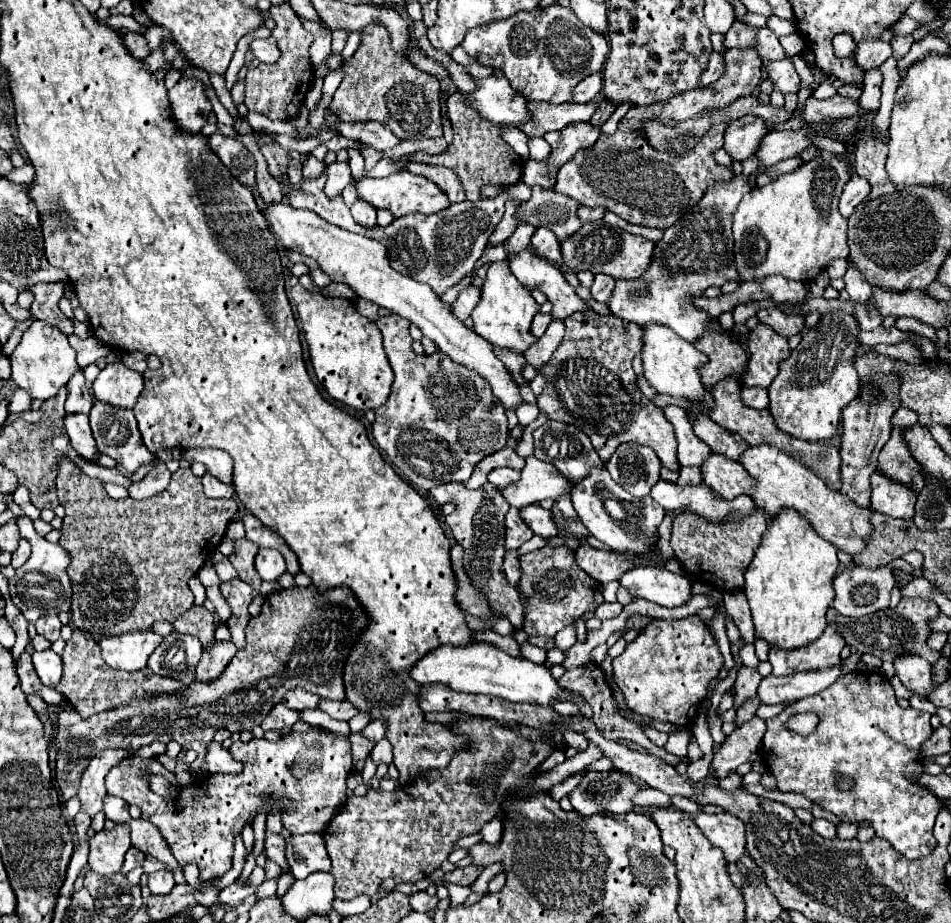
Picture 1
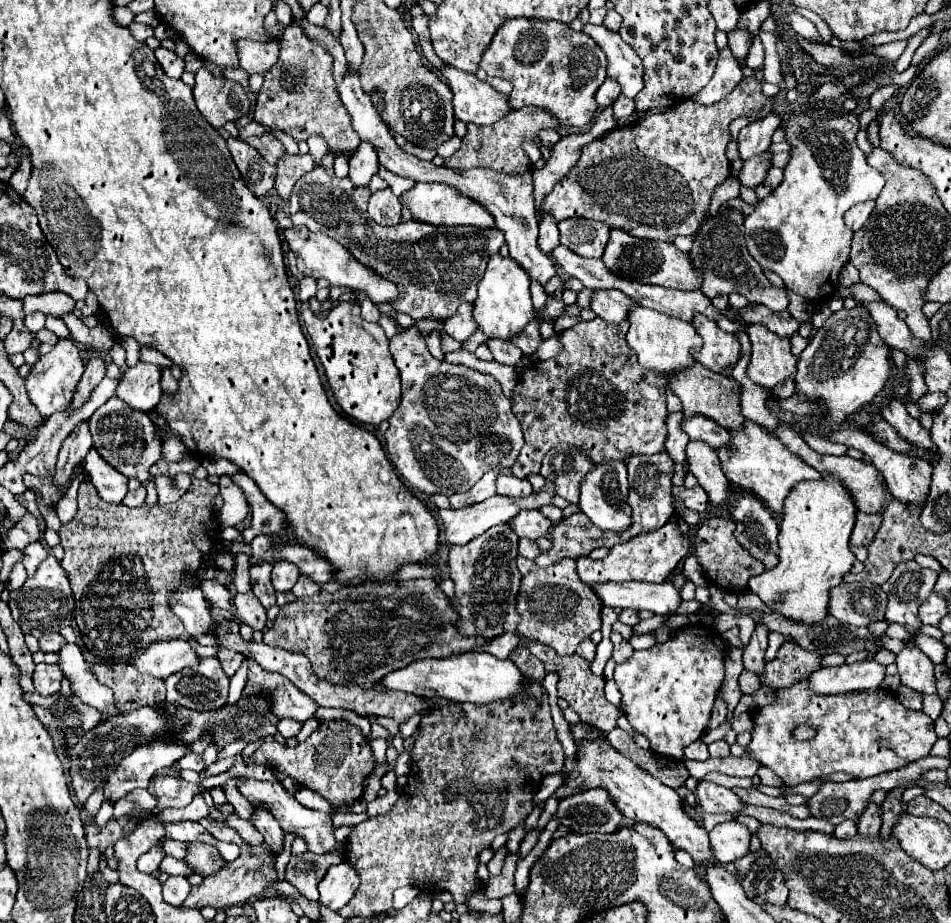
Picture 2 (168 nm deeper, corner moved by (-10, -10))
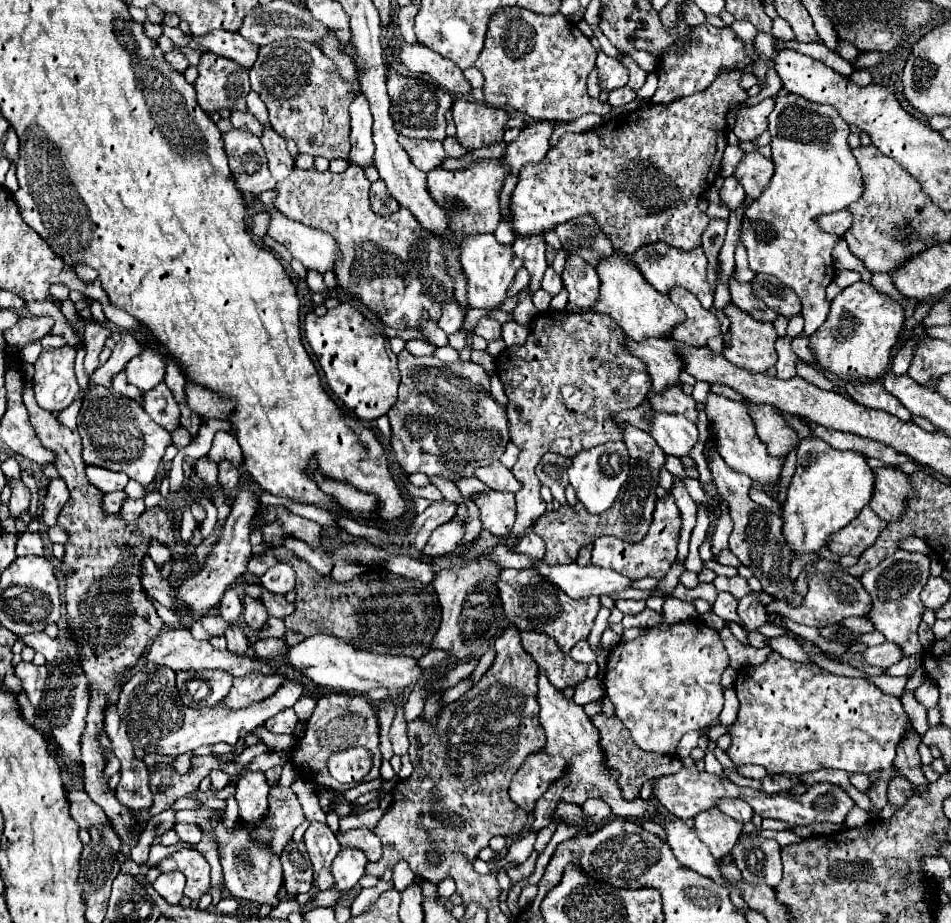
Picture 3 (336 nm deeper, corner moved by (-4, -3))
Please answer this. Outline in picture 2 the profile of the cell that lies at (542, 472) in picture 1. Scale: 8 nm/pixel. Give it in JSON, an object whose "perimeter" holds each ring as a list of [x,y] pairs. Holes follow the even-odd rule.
{"perimeter":[[[545,481],[545,487],[541,491],[535,491],[527,497],[521,497],[521,499],[505,499],[501,495],[495,495],[491,499],[487,499],[485,503],[475,503],[473,507],[461,507],[457,511],[453,509],[441,509],[439,511],[439,517],[443,521],[443,527],[445,527],[445,537],[447,537],[447,543],[457,543],[457,545],[465,545],[469,543],[473,537],[481,535],[483,531],[487,531],[489,527],[493,525],[499,525],[501,521],[507,523],[509,519],[513,519],[513,515],[517,515],[517,511],[523,511],[523,509],[541,509],[543,505],[549,505],[553,501],[557,493],[553,493],[553,481]]]}

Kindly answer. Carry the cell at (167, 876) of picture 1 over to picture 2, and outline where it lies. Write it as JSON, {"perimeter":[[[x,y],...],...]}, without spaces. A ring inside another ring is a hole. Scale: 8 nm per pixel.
{"perimeter":[[[169,877],[163,883],[163,897],[169,905],[181,905],[191,891],[191,885],[185,877]]]}

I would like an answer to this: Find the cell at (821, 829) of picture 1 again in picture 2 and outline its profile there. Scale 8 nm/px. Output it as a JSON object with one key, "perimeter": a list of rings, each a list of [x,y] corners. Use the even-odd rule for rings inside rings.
{"perimeter":[[[845,821],[845,823],[835,825],[833,837],[837,837],[837,839],[851,839],[855,833],[857,833],[857,823],[855,821]]]}

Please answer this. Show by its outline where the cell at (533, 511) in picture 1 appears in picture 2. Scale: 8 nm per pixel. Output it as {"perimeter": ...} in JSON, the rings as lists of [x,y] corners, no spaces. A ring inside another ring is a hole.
{"perimeter":[[[521,511],[509,521],[509,525],[519,537],[527,537],[533,541],[537,541],[539,537],[547,537],[549,529],[553,527],[551,519],[545,517],[541,511]]]}

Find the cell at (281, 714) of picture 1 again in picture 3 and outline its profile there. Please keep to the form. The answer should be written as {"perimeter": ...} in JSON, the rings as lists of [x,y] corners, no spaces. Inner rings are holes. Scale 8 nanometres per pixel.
{"perimeter":[[[287,708],[279,714],[275,714],[271,720],[267,720],[267,730],[273,734],[293,734],[297,724],[297,714],[293,712],[293,708]]]}

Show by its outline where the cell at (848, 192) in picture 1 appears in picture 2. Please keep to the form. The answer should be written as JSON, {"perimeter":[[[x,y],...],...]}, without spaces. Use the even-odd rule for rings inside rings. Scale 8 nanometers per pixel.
{"perimeter":[[[865,201],[865,203],[857,203],[849,209],[849,213],[845,213],[845,225],[851,229],[851,231],[859,231],[863,227],[863,223],[867,221],[869,213],[873,211],[875,207],[875,201]]]}

